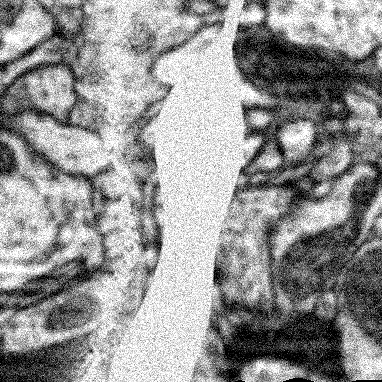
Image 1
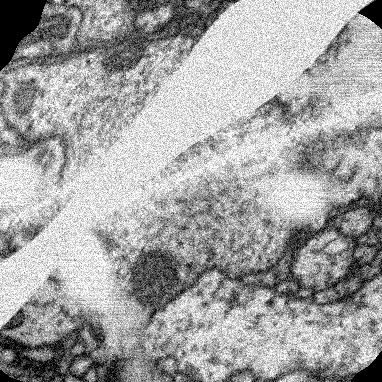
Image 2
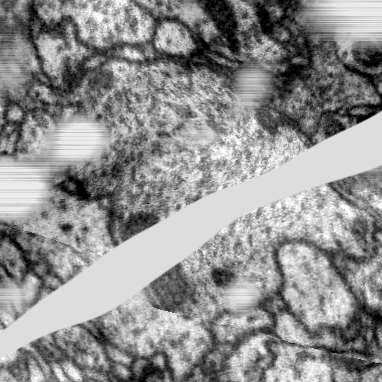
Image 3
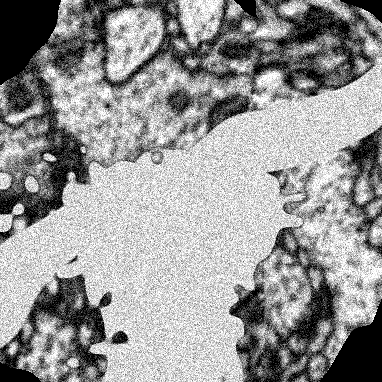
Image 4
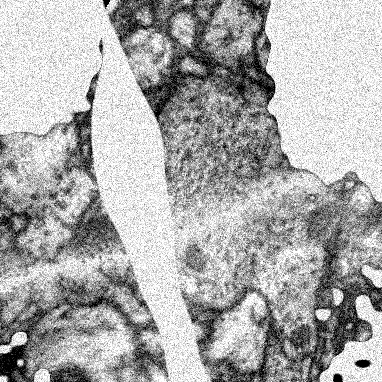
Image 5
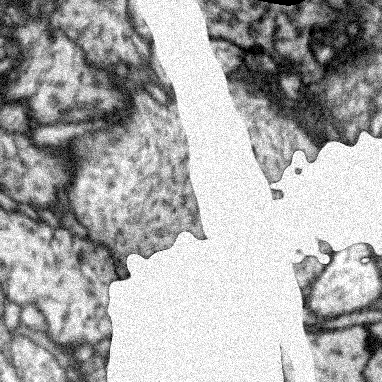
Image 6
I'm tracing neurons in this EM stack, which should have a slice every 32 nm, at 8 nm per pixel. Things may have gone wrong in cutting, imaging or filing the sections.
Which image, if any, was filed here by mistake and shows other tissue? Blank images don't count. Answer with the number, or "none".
1

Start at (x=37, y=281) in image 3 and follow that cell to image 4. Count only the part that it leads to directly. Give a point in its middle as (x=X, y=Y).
(x=373, y=207)

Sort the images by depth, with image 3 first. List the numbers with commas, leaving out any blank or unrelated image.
3, 5, 2, 6, 4

